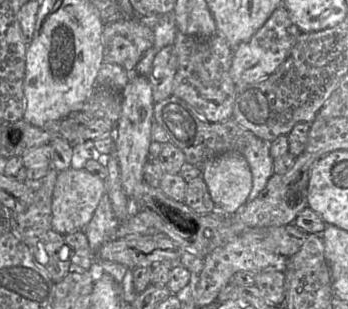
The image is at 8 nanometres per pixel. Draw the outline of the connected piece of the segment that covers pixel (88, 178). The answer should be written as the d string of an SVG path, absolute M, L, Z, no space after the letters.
M68 168L58 172L52 196L51 229L61 235L82 231L90 222L98 203L105 193L104 181L84 168Z

